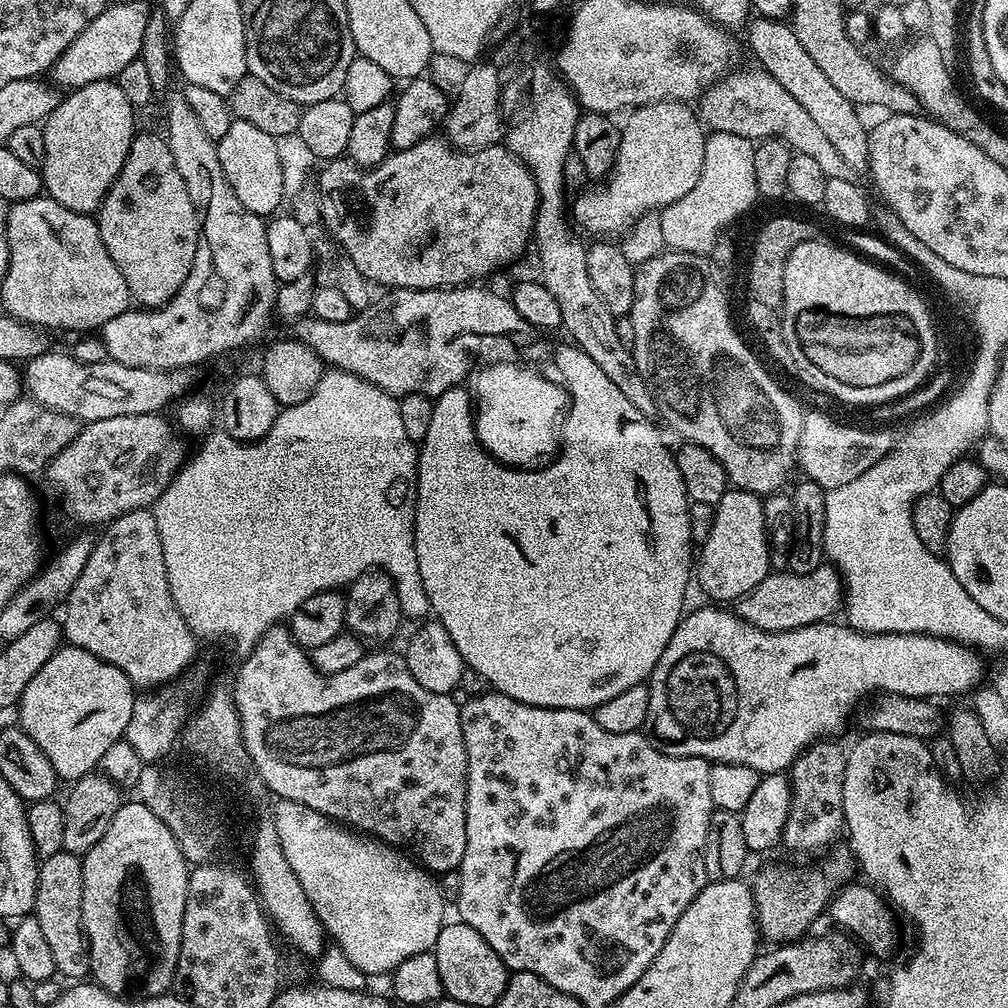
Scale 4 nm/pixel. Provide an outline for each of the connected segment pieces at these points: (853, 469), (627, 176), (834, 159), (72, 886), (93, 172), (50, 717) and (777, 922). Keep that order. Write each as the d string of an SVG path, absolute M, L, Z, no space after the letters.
M809 411L804 417L802 434L798 438L796 447L796 459L799 471L804 471L803 475L807 479L814 481L819 488L830 489L838 486L846 486L846 482L858 478L858 474L866 474L874 462L878 462L886 453L892 451L894 439L888 432L871 432L868 428L851 428L848 424L839 424L836 420L831 420L828 416L823 416L820 412Z
M661 102L643 104L640 108L631 109L627 113L628 121L623 121L620 130L620 145L616 151L616 165L601 188L588 186L579 193L576 201L571 201L570 216L592 235L592 238L620 238L636 225L647 212L656 212L683 198L697 185L703 170L705 129L684 102Z
M729 71L724 79L716 81L700 97L698 116L705 129L738 134L753 142L779 138L792 149L793 153L801 152L814 158L814 162L818 162L818 166L828 175L829 180L853 179L854 173L846 164L846 159L838 154L833 143L822 134L821 127L810 118L809 114L806 114L805 107L789 91L784 90L766 71L736 71Z
M59 852L50 854L50 858L40 860L38 864L40 873L36 879L36 907L34 914L38 918L38 926L42 926L42 935L50 946L54 966L57 973L65 976L68 982L80 982L89 975L88 946L82 922L82 860L77 853Z
M115 80L90 82L86 86L69 91L42 124L46 138L46 158L42 169L43 191L70 210L85 214L95 213L110 186L118 178L122 162L126 162L126 154L138 128L135 115L137 116L137 113L132 104L126 102L126 94L122 94Z
M61 646L52 655L50 662L46 662L46 666L42 666L42 670L30 678L26 690L22 690L18 705L18 726L31 738L34 746L38 746L38 750L50 758L50 766L54 766L61 781L75 782L93 771L102 754L122 739L137 695L131 678L118 670L118 666L110 666L102 658L81 648Z
M847 855L832 856L821 868L783 868L780 864L772 864L764 868L756 876L756 881L751 881L752 900L756 903L756 926L761 937L768 940L776 940L777 945L787 944L793 940L801 939L804 932L820 915L824 916L826 909L841 887L849 879Z

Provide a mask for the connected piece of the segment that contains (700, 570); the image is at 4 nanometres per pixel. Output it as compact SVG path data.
M741 488L725 492L717 502L714 530L699 545L694 576L712 602L735 602L742 599L758 582L770 575L770 545L764 532L764 502L761 497Z

